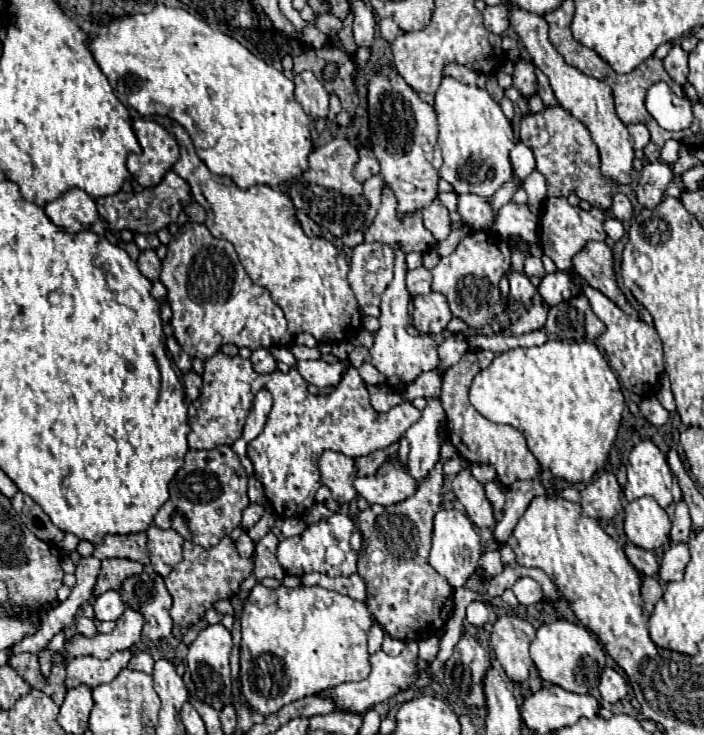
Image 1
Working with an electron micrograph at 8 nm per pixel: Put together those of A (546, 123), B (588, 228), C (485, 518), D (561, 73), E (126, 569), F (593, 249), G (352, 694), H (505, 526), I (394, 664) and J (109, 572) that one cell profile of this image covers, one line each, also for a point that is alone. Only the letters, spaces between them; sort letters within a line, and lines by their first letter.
A
B
C
D
E J
F
G I
H

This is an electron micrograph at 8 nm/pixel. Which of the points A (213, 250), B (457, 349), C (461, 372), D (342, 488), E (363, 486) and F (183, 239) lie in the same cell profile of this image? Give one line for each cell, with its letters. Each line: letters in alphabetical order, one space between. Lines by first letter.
A F
B
C
D
E

